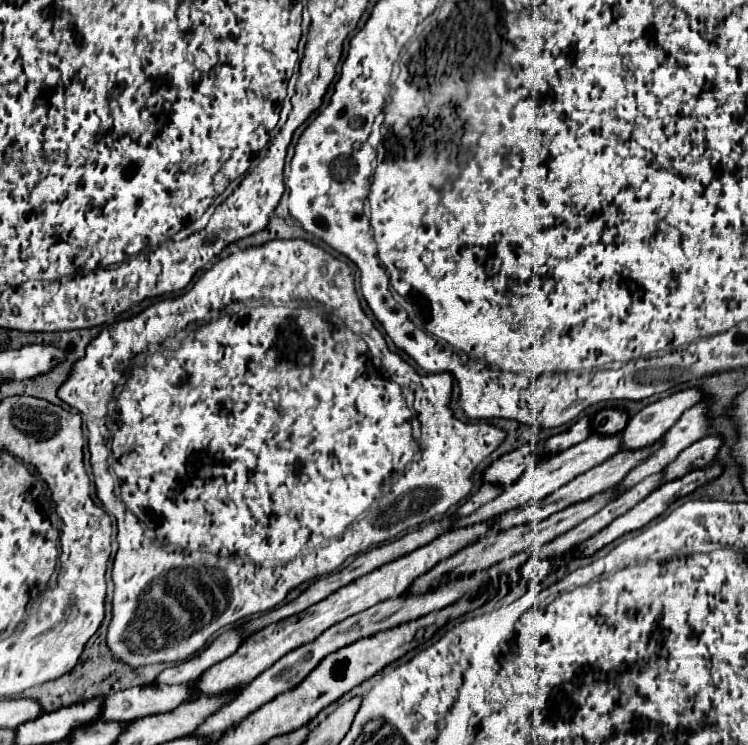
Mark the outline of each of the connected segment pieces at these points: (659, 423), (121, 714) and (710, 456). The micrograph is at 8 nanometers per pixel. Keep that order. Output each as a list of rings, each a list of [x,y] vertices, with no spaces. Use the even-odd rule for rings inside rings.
[[[694,386],[648,404],[636,416],[632,416],[628,426],[624,428],[624,448],[634,450],[654,444],[668,432],[668,428],[672,428],[680,420],[680,416],[688,408],[698,404],[702,398],[704,390]]]
[[[150,684],[116,692],[104,700],[100,718],[108,722],[112,720],[128,724],[144,716],[170,712],[188,700],[188,688],[192,688],[192,684],[184,686]]]
[[[720,434],[704,436],[702,440],[690,444],[686,450],[682,450],[678,454],[678,458],[672,464],[668,464],[668,468],[664,472],[664,482],[672,480],[672,478],[680,478],[694,468],[704,468],[706,464],[710,464],[716,458],[720,446],[722,446]]]

